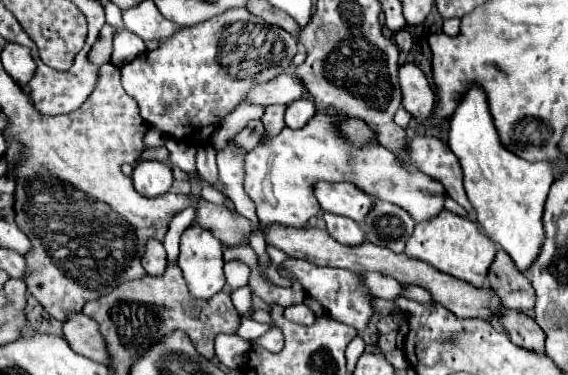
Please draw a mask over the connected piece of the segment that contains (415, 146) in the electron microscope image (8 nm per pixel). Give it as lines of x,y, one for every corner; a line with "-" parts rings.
414,137
408,147
408,165
420,169
430,177
446,177
446,195
452,197
466,213
472,213
472,205
462,187
462,167
458,157
436,137

